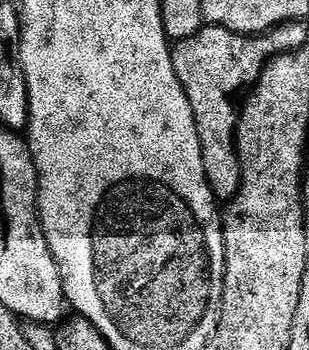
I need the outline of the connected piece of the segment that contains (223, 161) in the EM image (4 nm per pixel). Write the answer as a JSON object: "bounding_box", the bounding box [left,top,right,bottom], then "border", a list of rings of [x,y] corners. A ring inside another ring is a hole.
{"bounding_box":[172,24,266,203],"border":[[[205,24],[203,29],[190,35],[190,39],[175,42],[172,51],[174,71],[194,111],[206,179],[220,203],[231,201],[240,189],[240,167],[234,144],[238,124],[238,105],[235,101],[239,102],[255,86],[260,72],[264,70],[266,56],[260,41],[263,40],[252,35],[232,33],[217,25]]]}

